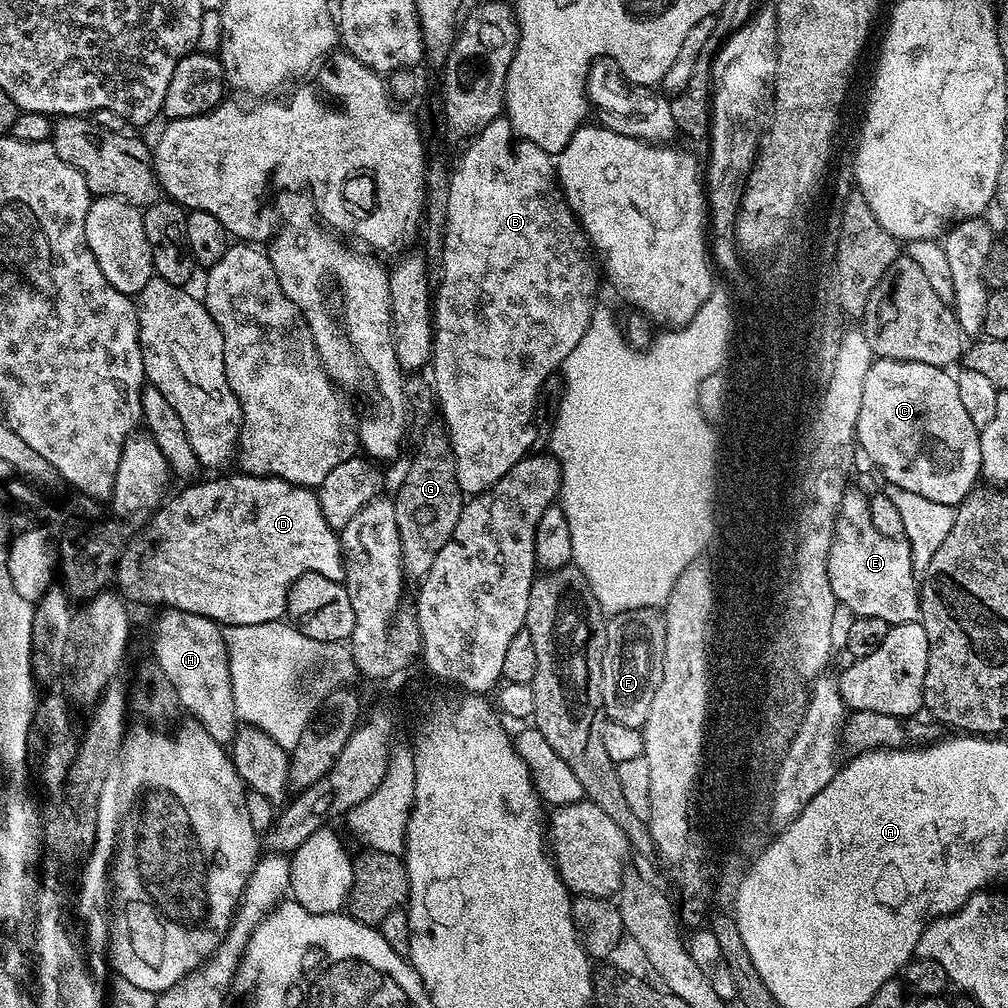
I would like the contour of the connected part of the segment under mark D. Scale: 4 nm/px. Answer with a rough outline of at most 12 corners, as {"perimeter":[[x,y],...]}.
{"perimeter":[[184,486],[123,547],[125,601],[219,626],[343,581],[315,491]]}

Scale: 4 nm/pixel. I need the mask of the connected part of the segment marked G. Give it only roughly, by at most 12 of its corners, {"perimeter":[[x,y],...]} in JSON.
{"perimeter":[[432,421],[393,497],[407,577],[430,570],[465,497]]}

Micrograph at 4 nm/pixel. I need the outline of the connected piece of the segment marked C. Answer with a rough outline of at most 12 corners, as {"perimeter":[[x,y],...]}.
{"perimeter":[[873,359],[856,439],[888,484],[959,506],[982,476],[955,375]]}

